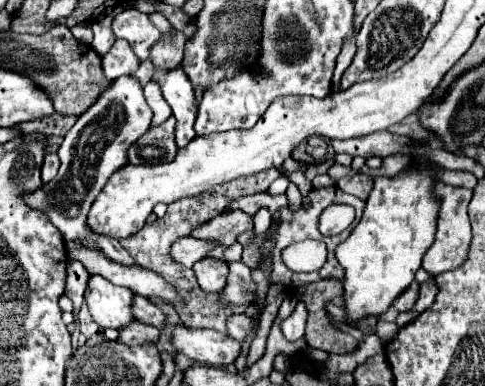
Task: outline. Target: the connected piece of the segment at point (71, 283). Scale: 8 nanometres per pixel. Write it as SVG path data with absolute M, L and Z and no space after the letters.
M68 261L68 277L66 277L66 295L70 297L70 301L74 303L74 319L84 303L84 289L86 289L86 279L90 277L90 273L84 271L82 265L78 265L76 261Z

